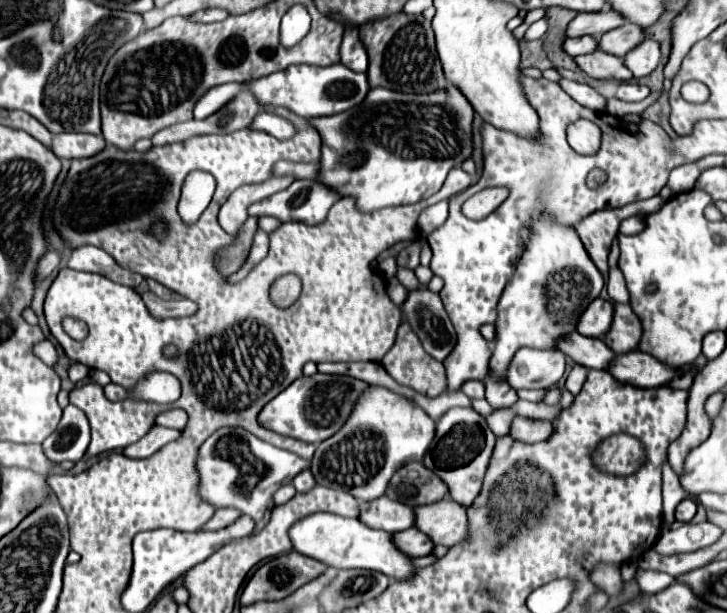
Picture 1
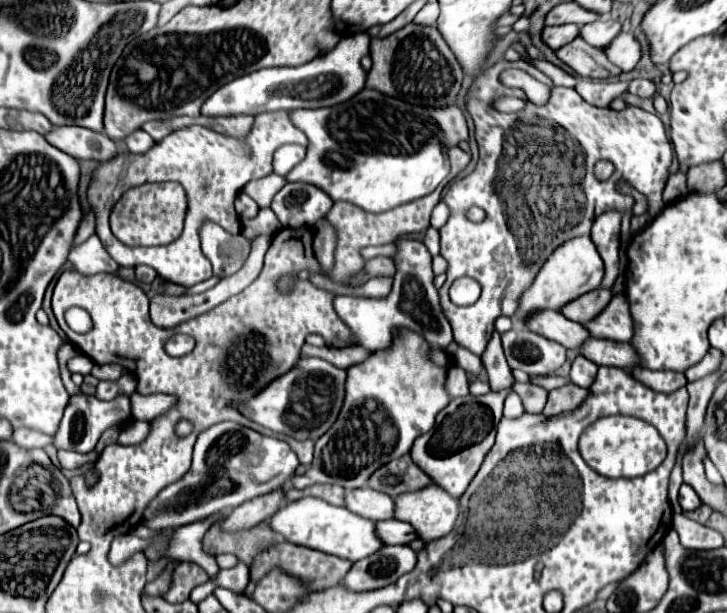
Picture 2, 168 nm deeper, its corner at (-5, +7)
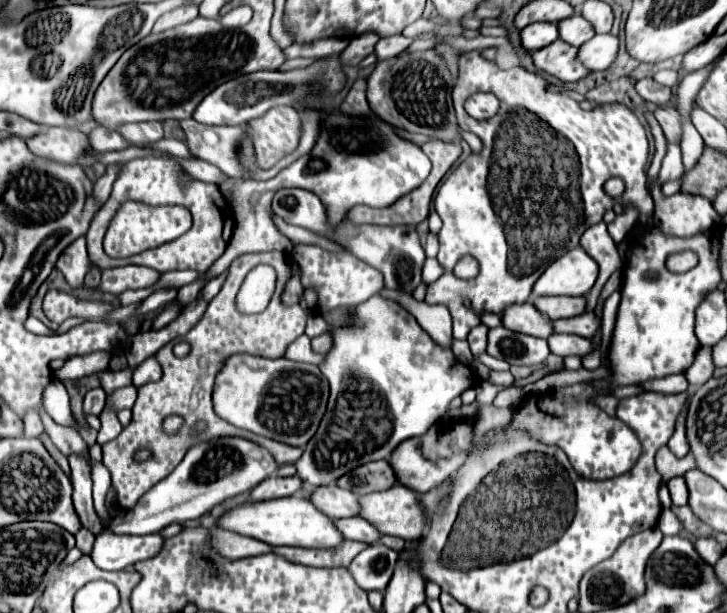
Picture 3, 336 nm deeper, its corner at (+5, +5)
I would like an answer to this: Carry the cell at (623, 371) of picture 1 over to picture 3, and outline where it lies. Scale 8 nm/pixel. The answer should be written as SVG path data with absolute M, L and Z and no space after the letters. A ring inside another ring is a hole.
M552 334L552 338L548 338L548 346L552 354L558 354L562 358L570 354L584 356L592 350L592 342L588 338L580 338L572 334Z

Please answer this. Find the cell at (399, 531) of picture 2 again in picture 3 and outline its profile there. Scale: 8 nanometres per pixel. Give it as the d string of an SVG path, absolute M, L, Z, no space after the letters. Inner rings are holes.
M340 518L340 520L334 520L340 534L344 534L344 538L348 540L358 540L358 542L370 542L374 544L376 538L380 536L376 532L374 526L370 526L364 518Z

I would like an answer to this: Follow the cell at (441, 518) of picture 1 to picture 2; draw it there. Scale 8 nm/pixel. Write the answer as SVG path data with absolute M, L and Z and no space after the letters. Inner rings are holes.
M430 484L418 492L402 494L398 498L394 498L394 502L396 502L396 518L412 524L424 542L438 540L454 530L454 520L458 518L458 498L450 496L444 488L440 488L436 484Z

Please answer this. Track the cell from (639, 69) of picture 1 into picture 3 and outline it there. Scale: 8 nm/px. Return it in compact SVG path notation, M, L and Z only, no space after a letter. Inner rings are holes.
M596 34L578 48L578 58L588 70L606 70L618 52L618 38L612 34Z

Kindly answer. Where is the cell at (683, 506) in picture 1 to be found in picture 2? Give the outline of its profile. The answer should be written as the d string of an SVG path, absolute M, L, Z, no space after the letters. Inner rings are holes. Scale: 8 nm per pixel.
M682 484L682 486L680 486L678 498L680 498L682 510L696 510L696 508L700 508L700 504L702 504L702 500L698 498L698 494L696 494L688 484Z

